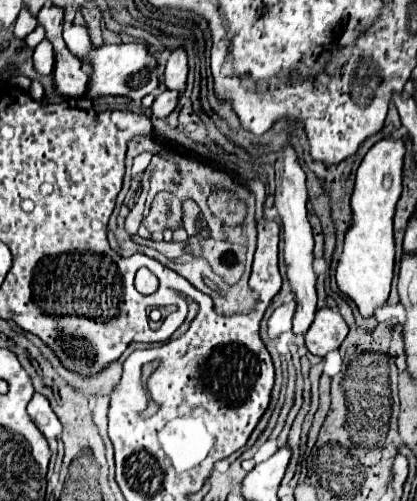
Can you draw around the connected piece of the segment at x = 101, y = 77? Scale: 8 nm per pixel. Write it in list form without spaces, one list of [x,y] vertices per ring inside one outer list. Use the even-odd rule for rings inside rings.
[[[71,26],[69,30],[63,30],[63,40],[67,48],[79,58],[91,64],[91,76],[89,76],[89,98],[101,98],[101,96],[125,96],[131,100],[143,100],[147,94],[151,94],[159,86],[159,78],[155,72],[155,58],[147,54],[147,46],[143,44],[115,44],[115,46],[93,46],[89,32],[85,26]]]

